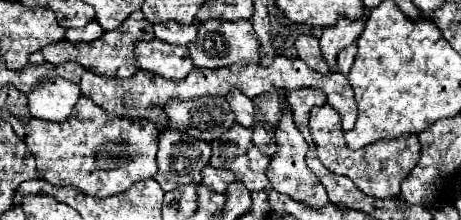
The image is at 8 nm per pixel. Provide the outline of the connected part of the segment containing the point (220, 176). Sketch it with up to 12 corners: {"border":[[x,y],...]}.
{"border":[[202,170],[202,184],[224,194],[236,176],[228,170]]}

